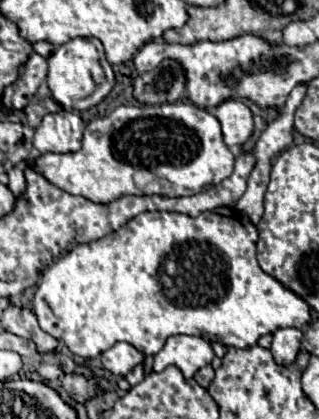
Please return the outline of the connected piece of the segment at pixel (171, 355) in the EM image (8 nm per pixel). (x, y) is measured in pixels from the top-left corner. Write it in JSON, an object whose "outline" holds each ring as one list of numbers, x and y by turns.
{"outline":[[177,334,177,336,171,336,165,342,163,350,155,356,153,370,161,372,167,366,177,366,183,372,183,376,189,380,199,368,211,364,213,356,215,352,211,350,211,344,205,342,203,338]]}

